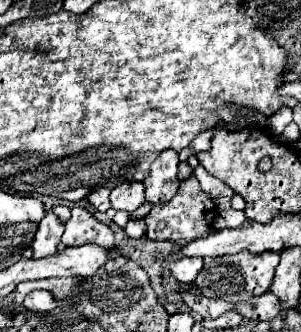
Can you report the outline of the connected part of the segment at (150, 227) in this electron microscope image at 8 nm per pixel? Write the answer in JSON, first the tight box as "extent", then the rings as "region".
{"extent":[145,176,215,242],"region":[[[195,176],[189,180],[183,180],[179,186],[179,192],[173,200],[167,204],[157,204],[151,208],[149,216],[145,218],[147,224],[147,238],[151,240],[173,240],[173,242],[191,242],[197,238],[207,236],[207,232],[213,228],[215,222],[215,204],[213,200],[199,188],[199,182]]]}

